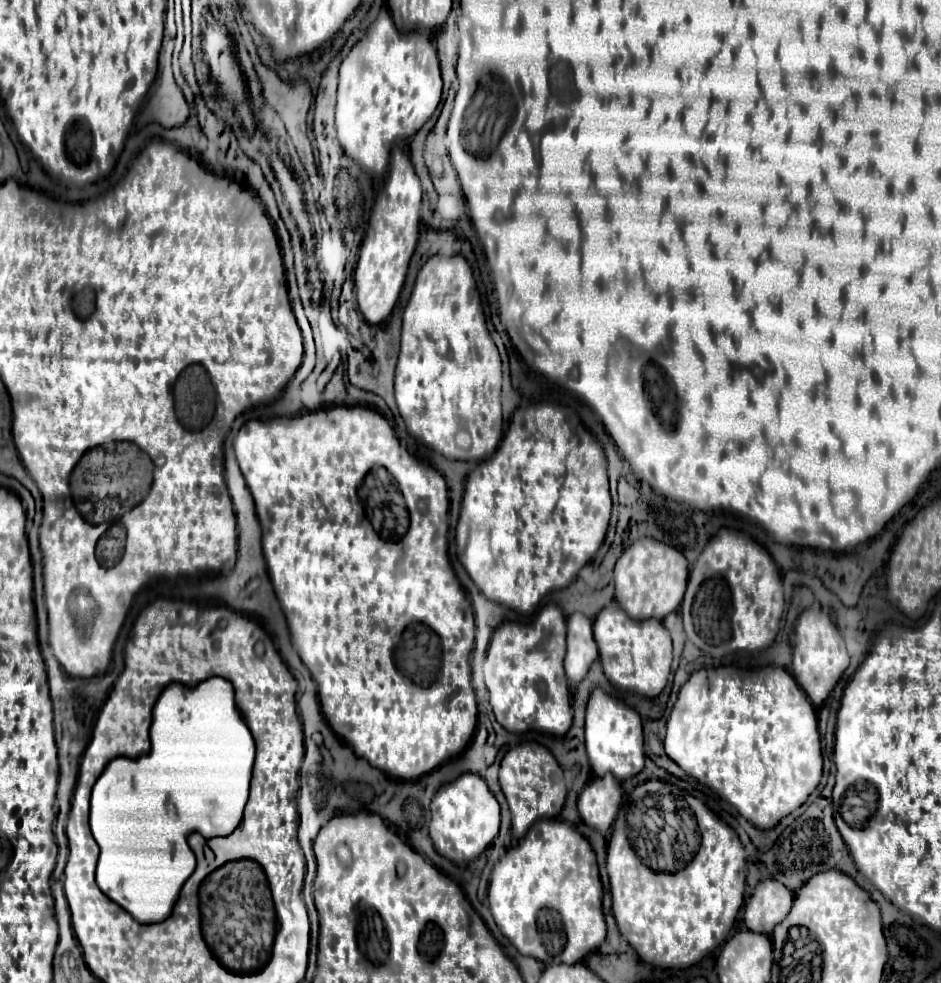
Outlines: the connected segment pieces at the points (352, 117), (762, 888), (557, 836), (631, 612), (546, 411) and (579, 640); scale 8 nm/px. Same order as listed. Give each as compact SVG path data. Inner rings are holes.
M382 10L376 22L368 28L366 36L350 50L340 66L340 86L336 102L336 132L344 152L360 164L370 176L384 176L390 164L392 144L402 138L410 140L434 114L442 96L442 78L436 48L430 34L424 32L398 32L392 24L390 12Z
M762 880L744 908L744 924L752 932L770 936L774 926L788 916L792 900L792 892L778 880Z
M538 820L520 840L520 844L506 852L506 856L492 870L488 904L500 932L518 948L518 952L544 964L578 964L584 960L584 956L596 952L606 938L602 882L596 854L590 842L576 828L560 820Z
M640 538L618 558L614 566L614 596L628 616L662 620L680 606L686 580L688 564L676 548L652 538Z
M538 404L538 406L530 406L530 408L518 408L510 420L508 432L506 432L500 448L488 460L484 460L480 466L476 466L470 472L466 484L468 484L468 492L462 498L462 512L460 512L460 520L456 526L456 556L458 556L460 564L466 568L466 572L470 574L472 582L478 586L478 590L492 602L504 604L518 612L532 612L546 592L566 588L576 578L580 568L592 560L592 556L598 552L598 548L604 542L604 536L608 530L608 520L610 520L610 510L612 510L612 500L610 500L610 490L608 490L606 456L604 456L604 450L598 444L598 440L580 424L580 418L570 408L562 408L556 404Z
M582 612L568 616L568 648L564 658L564 670L570 684L578 684L588 674L588 668L598 658L598 648L592 636L592 620Z

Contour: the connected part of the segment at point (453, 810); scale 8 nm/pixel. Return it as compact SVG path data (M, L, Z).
M462 774L454 782L444 784L430 806L430 838L440 856L452 862L470 862L478 858L490 842L496 838L500 828L500 806L488 790L484 778L478 774Z

